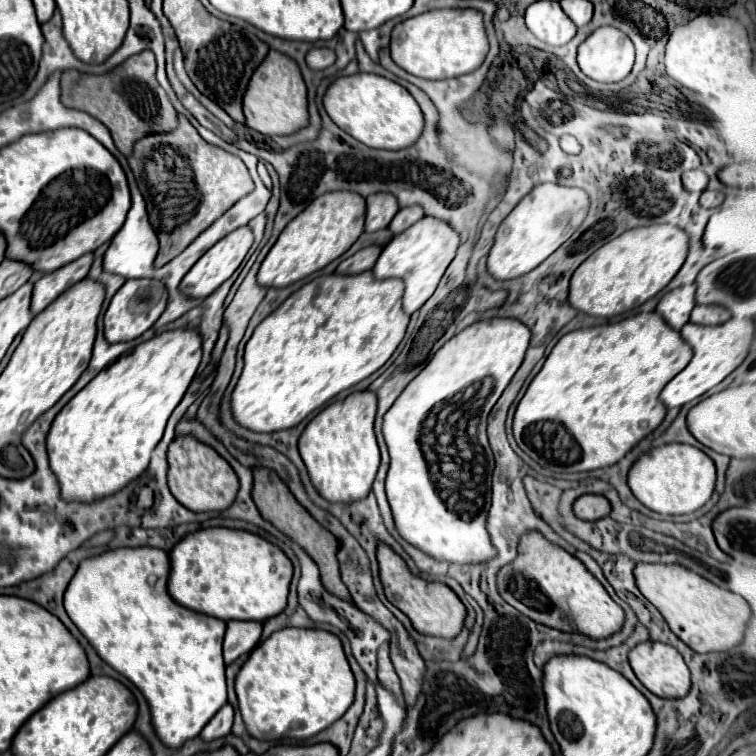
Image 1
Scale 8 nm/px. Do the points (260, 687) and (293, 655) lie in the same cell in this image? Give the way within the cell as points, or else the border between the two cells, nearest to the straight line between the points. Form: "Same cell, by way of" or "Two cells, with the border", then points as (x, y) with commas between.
Same cell, by way of (281, 673)

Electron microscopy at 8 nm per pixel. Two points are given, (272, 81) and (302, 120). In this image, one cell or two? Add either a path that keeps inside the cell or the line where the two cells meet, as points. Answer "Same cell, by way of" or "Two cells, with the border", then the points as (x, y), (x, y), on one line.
Same cell, by way of (289, 101)

